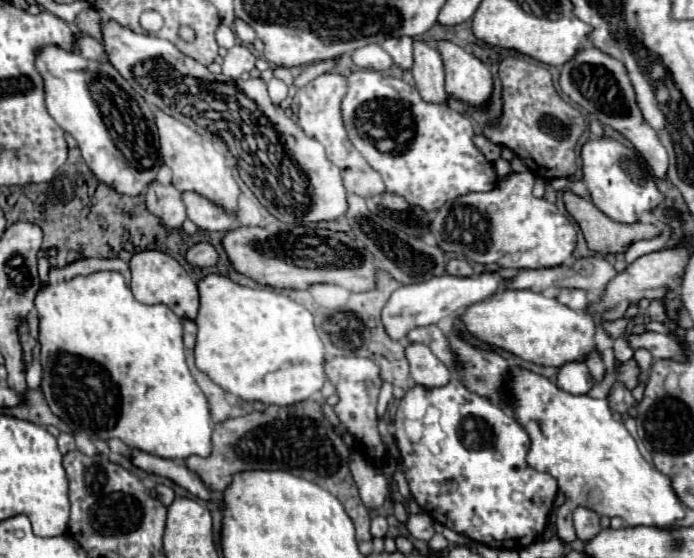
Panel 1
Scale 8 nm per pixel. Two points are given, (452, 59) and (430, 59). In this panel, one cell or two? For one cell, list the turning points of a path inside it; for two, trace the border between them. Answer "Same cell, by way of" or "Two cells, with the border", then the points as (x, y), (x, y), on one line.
Two cells, with the border (438, 48), (444, 65), (444, 86), (448, 98)

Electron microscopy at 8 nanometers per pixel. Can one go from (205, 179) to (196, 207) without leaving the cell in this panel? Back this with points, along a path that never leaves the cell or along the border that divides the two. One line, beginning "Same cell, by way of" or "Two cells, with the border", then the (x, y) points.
Two cells, with the border (182, 192), (194, 191), (195, 193), (200, 193), (203, 197), (210, 199), (215, 205), (223, 207), (223, 209), (236, 216)

